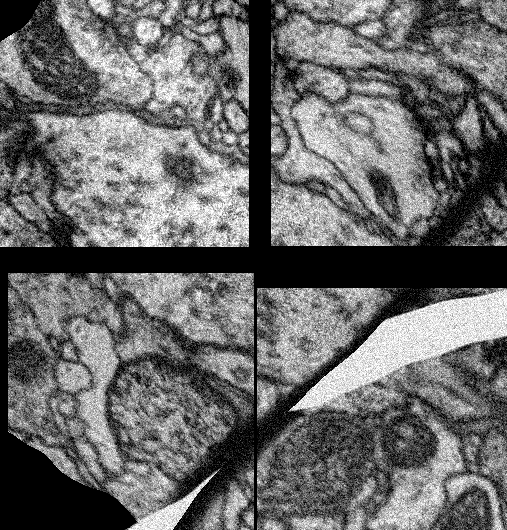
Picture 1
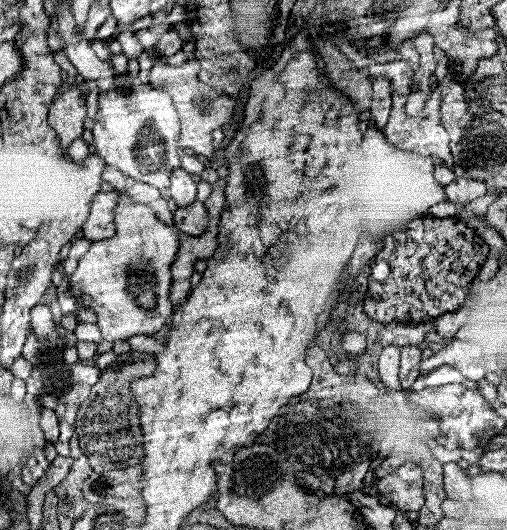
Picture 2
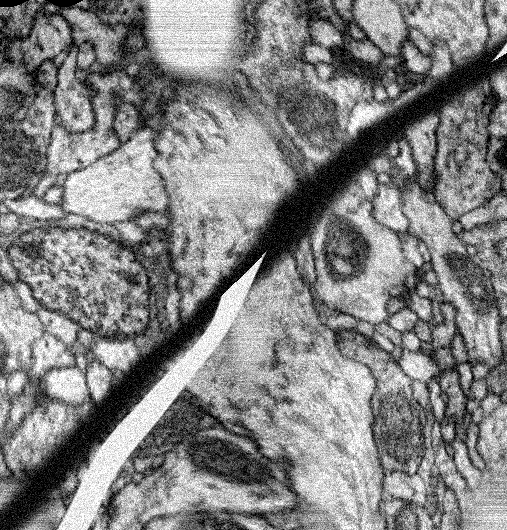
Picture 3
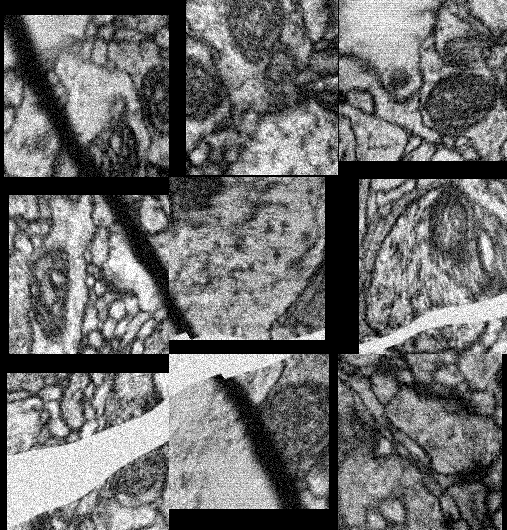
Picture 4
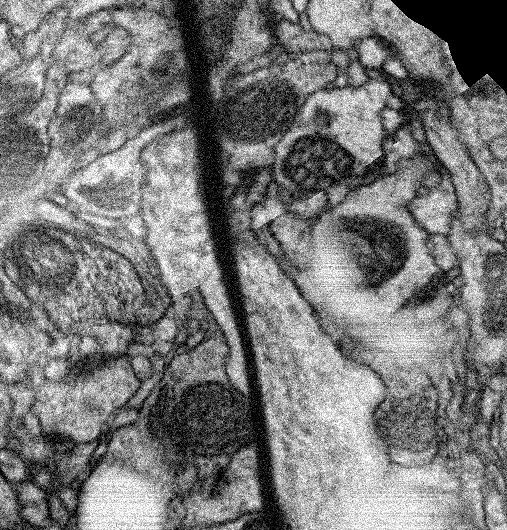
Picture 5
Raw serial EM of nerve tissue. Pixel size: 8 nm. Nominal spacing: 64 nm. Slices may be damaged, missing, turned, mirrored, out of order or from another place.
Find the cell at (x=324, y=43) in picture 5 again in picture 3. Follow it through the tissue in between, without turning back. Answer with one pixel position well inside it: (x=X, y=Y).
(x=325, y=34)

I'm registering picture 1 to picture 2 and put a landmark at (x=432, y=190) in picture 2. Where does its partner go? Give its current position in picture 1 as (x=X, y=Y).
(x=94, y=355)

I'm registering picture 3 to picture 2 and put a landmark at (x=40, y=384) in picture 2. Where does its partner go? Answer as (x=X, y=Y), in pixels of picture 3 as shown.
(x=458, y=380)

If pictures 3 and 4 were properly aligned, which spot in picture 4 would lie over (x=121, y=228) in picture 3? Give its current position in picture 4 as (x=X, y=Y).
(x=395, y=200)

